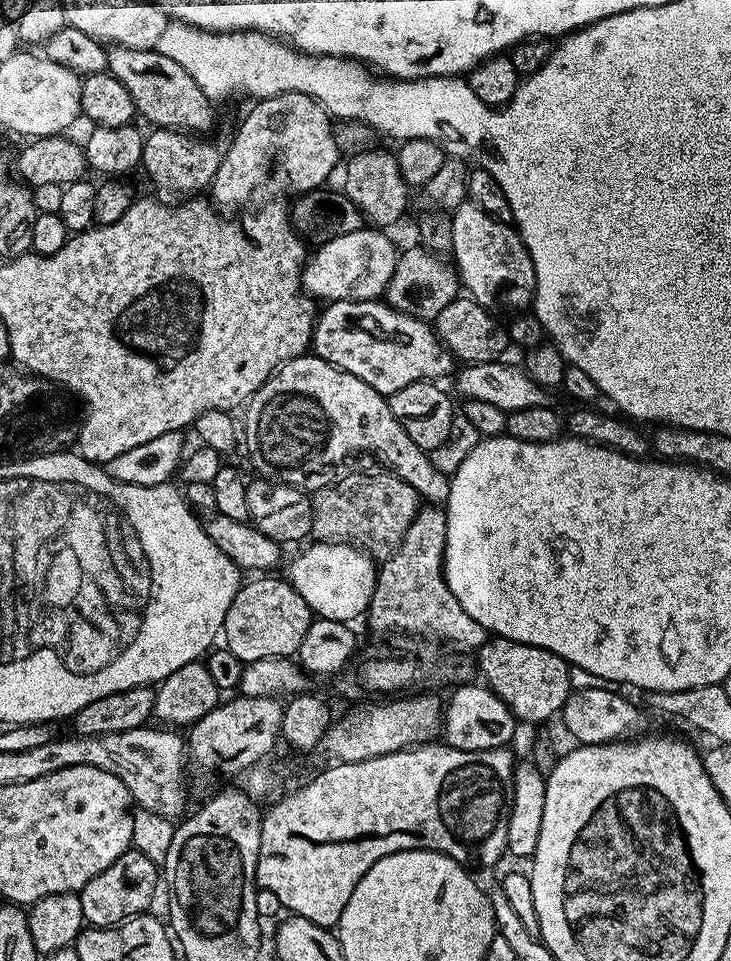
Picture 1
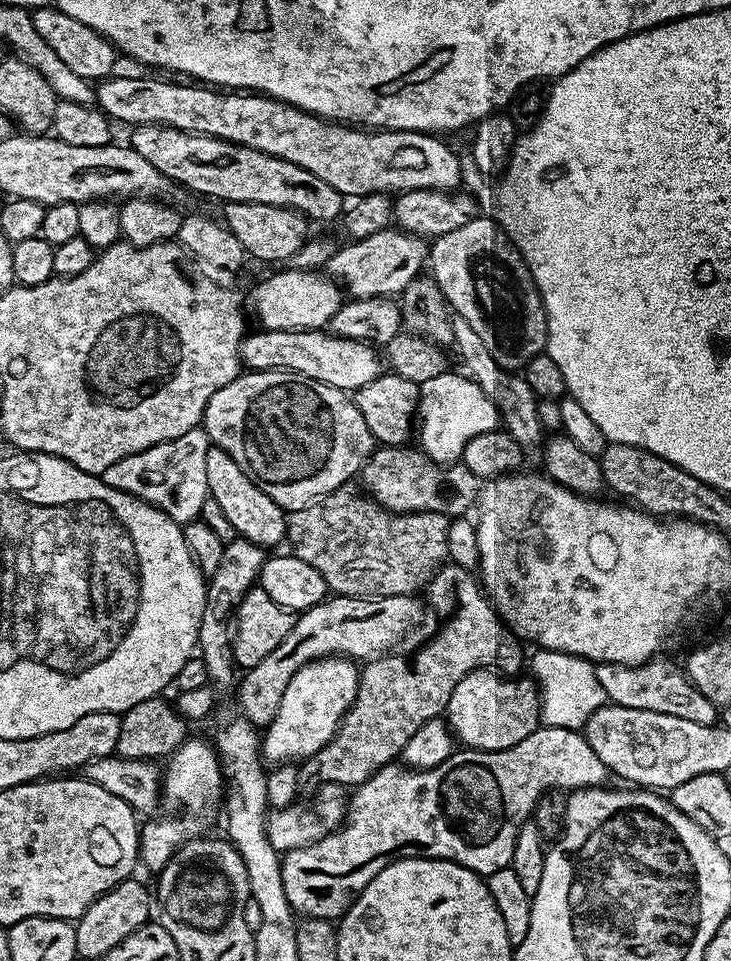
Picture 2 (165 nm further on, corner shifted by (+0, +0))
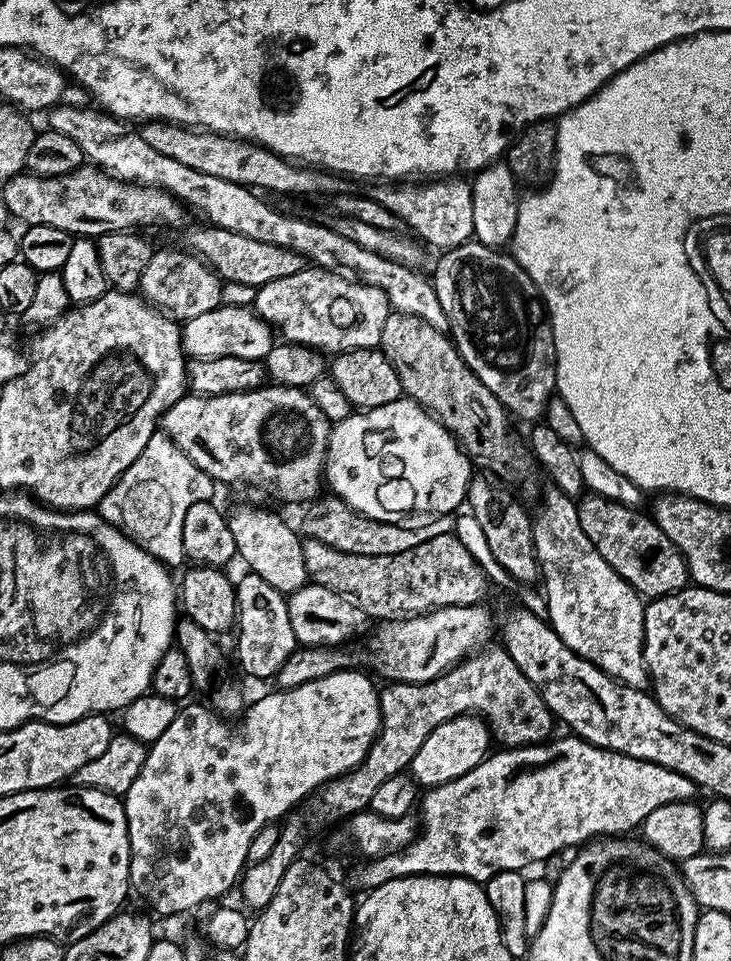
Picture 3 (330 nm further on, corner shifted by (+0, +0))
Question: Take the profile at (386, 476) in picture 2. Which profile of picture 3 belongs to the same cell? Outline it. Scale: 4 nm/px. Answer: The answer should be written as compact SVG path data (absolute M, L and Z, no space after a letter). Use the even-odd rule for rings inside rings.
M326 496L317 499L314 507L314 514L308 517L300 525L301 533L311 540L322 542L331 546L332 549L342 550L344 553L362 554L363 556L382 557L390 554L400 554L405 550L420 546L422 542L428 542L439 534L453 533L456 528L456 519L448 513L442 516L435 516L429 519L422 528L402 530L381 520L366 519L359 513L349 508L343 500L333 496Z

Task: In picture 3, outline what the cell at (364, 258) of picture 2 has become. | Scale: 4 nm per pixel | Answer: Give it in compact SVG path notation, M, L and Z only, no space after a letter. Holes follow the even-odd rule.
M306 266L298 274L277 278L256 289L254 311L290 344L300 344L324 354L379 348L382 326L386 326L390 314L386 294L369 284L347 284L343 278L336 270Z

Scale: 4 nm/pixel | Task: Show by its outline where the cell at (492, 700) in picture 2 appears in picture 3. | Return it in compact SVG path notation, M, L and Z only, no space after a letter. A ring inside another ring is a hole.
M475 714L459 716L450 722L442 722L442 726L434 726L430 730L430 738L418 746L418 754L414 754L410 765L410 775L421 789L437 788L454 778L462 778L474 766L478 766L489 755L490 729L481 717Z

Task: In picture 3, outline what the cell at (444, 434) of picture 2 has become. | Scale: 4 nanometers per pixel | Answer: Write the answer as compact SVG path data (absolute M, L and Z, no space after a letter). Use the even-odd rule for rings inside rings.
M401 398L386 402L377 408L353 411L352 415L335 421L328 433L328 452L324 455L323 479L332 487L331 495L343 500L349 508L366 519L381 520L395 525L394 513L384 514L376 501L376 491L391 480L401 480L412 491L412 504L420 512L433 517L455 513L459 504L465 503L468 484L474 477L474 468L464 449L456 443L452 433L446 431L431 412L416 400Z

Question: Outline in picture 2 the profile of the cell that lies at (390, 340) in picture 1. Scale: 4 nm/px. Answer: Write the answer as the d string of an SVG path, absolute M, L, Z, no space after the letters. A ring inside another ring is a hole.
M256 330L253 336L245 335L240 359L245 369L254 372L293 372L354 394L382 374L382 356L375 350L371 343L331 335L324 330Z

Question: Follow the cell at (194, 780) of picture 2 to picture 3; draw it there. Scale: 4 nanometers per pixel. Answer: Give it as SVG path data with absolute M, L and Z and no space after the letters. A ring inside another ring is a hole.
M341 670L334 674L326 674L317 680L299 684L293 688L272 690L269 696L256 700L247 705L242 713L241 722L237 728L231 728L225 717L212 711L207 703L192 704L188 702L177 711L176 717L158 740L148 744L146 762L142 762L142 770L138 770L138 778L130 782L130 790L122 797L126 822L128 823L128 837L130 838L130 870L128 879L131 887L153 908L164 916L172 916L175 912L188 912L207 900L216 900L228 891L237 887L238 881L248 864L250 842L254 842L254 834L262 830L262 826L279 821L287 817L305 796L315 793L326 782L345 776L354 770L366 758L370 746L376 741L380 732L380 693L377 685L372 685L371 675L363 676L353 670Z

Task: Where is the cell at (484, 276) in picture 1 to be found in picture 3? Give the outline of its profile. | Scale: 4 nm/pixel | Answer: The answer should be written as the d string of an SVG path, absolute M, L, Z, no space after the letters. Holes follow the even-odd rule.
M474 238L469 240L467 244L460 244L456 248L447 249L441 256L444 257L437 262L436 273L431 273L430 279L436 287L438 302L442 302L442 310L446 310L448 332L452 343L456 345L456 349L466 362L466 366L470 366L470 370L480 379L482 386L486 386L486 390L490 390L490 394L494 394L494 398L498 398L498 402L505 412L511 414L515 419L517 416L520 420L528 420L527 422L539 421L556 392L556 351L554 350L552 324L548 320L548 309L544 307L544 302L540 298L540 291L536 289L536 283L528 277L526 270L522 270L522 266L518 266L518 262L507 251L482 246Z

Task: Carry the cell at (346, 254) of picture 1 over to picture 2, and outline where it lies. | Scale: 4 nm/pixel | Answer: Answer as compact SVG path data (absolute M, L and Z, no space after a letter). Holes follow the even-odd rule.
M284 268L266 277L252 292L252 308L260 319L259 327L267 331L327 329L345 300L341 285L320 270L307 272Z

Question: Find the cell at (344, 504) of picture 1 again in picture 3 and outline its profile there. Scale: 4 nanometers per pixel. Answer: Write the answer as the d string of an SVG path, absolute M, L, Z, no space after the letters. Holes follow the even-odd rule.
M453 533L439 534L413 549L382 557L344 553L311 539L305 539L303 546L309 581L342 594L363 610L365 617L372 619L373 616L376 622L483 601L484 571Z

